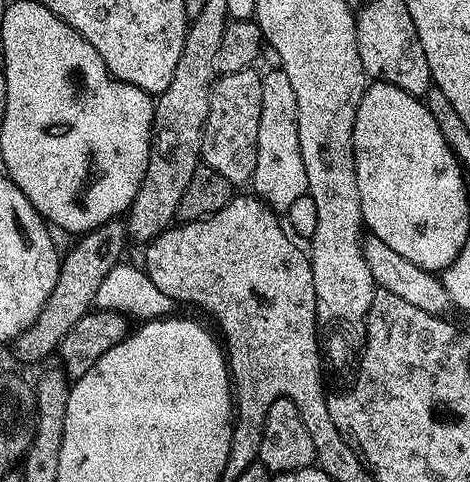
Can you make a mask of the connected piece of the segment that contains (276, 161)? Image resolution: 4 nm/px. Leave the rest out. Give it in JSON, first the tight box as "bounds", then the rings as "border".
{"bounds":[250,69,308,212],"border":[[[282,69],[270,72],[262,77],[262,112],[258,122],[257,164],[250,179],[255,197],[263,198],[273,210],[286,212],[294,200],[308,192],[306,184],[306,164],[302,164],[302,148],[298,148],[298,100],[294,97],[294,88]]]}

